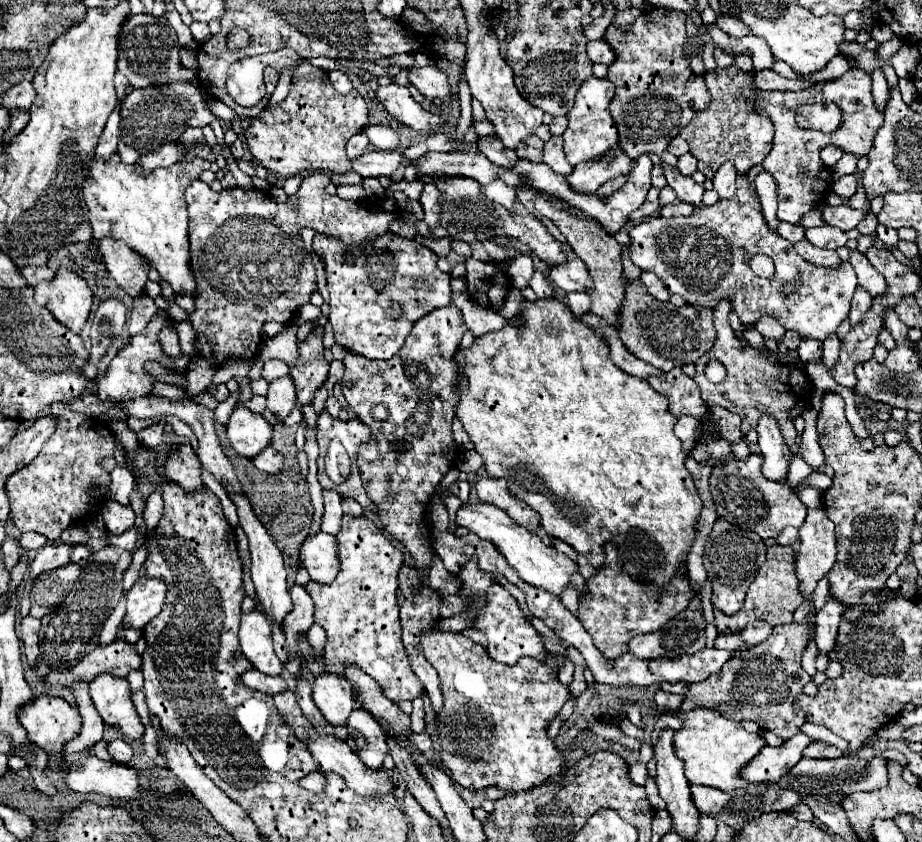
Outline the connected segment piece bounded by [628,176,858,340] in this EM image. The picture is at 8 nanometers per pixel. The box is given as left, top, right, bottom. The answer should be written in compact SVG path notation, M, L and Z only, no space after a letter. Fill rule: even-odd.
M738 176L738 192L730 200L718 200L712 206L698 206L690 216L674 216L674 218L654 216L654 218L648 218L636 224L630 230L630 244L628 244L630 260L640 270L654 272L662 280L662 284L668 288L668 292L680 294L686 304L714 308L720 300L728 298L742 322L758 322L762 316L772 314L780 320L784 328L796 330L800 332L800 336L812 336L816 340L824 340L828 334L836 332L840 322L850 312L850 300L858 286L856 274L848 262L842 262L840 268L818 268L802 260L802 256L796 254L796 250L792 248L788 240L768 230L764 216L762 216L760 200L756 194L750 192L748 186L750 186L748 178ZM756 254L768 254L770 258L774 258L776 278L772 280L758 278L752 272L750 260ZM786 282L800 282L800 286L796 288L796 294L792 296L780 294L780 286Z

